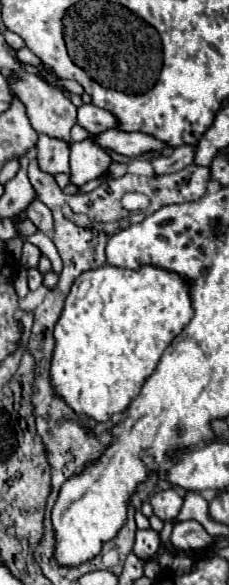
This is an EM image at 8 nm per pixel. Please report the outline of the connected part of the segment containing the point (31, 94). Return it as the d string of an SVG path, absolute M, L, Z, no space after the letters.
M25 71L23 75L27 75L27 83L19 83L19 99L27 105L27 117L35 127L35 131L57 139L67 139L67 143L71 143L69 133L71 133L71 127L77 123L77 107L59 89L49 87L39 77L29 75Z

